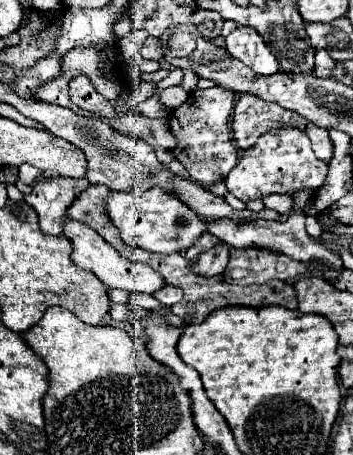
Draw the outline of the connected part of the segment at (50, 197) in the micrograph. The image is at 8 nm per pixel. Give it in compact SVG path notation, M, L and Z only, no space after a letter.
M50 177L40 179L32 193L24 201L38 213L38 223L44 235L62 235L62 219L66 217L68 205L80 195L90 183L86 178L66 179Z

